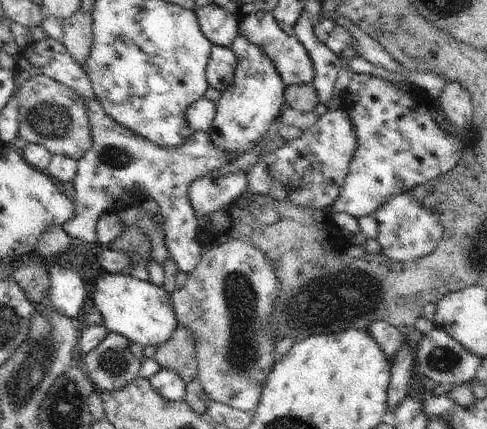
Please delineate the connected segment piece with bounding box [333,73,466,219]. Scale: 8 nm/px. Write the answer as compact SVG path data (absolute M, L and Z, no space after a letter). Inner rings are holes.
M356 73L351 76L346 88L340 90L334 104L349 115L357 138L356 150L349 164L340 196L333 204L335 212L347 212L359 219L361 216L376 213L379 208L396 195L412 191L419 184L436 181L439 176L446 174L456 166L462 158L466 141L460 141L446 133L432 118L430 98L424 89L409 84L410 89L403 90L395 83L383 80L374 74Z

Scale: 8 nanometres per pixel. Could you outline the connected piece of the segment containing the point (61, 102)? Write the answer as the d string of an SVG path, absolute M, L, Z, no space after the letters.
M36 75L15 87L19 102L19 135L28 143L46 147L53 155L80 160L93 143L85 100L73 89L46 75Z

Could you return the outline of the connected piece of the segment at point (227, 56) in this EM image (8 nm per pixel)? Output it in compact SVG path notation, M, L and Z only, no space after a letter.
M213 45L205 73L208 84L224 92L235 79L235 68L238 64L237 54L231 47Z

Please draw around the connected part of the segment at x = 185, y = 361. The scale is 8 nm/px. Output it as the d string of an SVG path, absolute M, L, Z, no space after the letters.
M177 323L173 335L160 345L153 357L161 368L172 369L178 372L187 384L197 374L197 356L195 354L195 340L182 323Z

